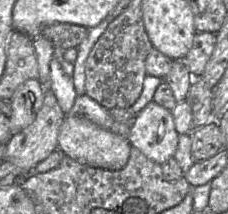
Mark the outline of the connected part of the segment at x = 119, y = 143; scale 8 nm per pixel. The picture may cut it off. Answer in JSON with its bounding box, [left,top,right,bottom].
[58,116,131,170]

